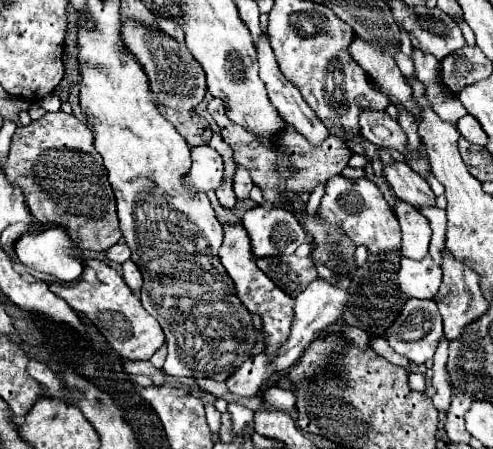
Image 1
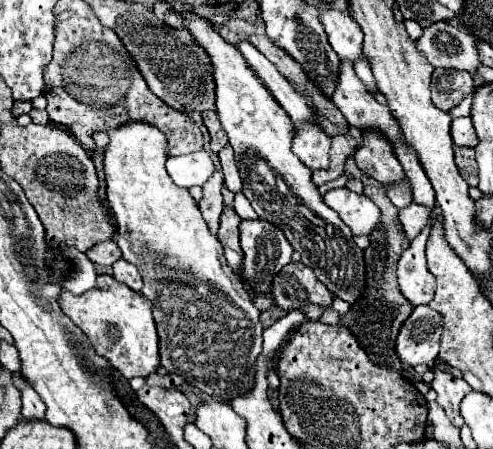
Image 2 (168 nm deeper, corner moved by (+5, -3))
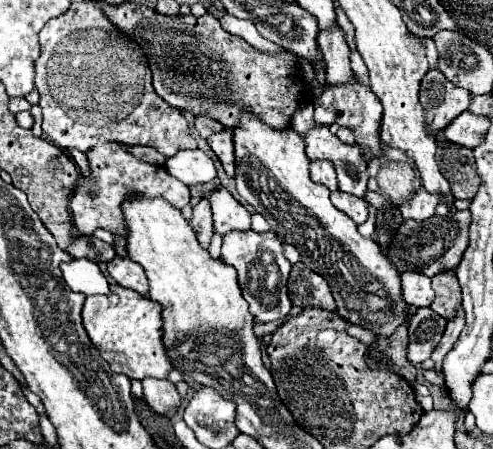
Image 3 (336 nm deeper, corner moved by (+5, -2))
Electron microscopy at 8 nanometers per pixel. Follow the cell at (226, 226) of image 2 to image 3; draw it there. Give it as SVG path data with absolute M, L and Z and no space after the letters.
M226 189L214 191L210 195L210 203L214 213L214 229L218 235L224 237L234 229L250 229L250 211L242 207Z

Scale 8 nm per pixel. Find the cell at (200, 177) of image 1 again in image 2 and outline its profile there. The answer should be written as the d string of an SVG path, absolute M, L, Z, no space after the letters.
M198 150L194 154L168 158L166 170L176 186L192 188L192 186L202 186L214 174L214 164L206 150Z

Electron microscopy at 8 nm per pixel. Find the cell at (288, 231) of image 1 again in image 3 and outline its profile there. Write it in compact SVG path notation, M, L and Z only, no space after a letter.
M232 231L224 237L222 243L222 259L238 271L238 283L244 299L250 303L250 313L256 321L268 323L274 319L282 319L290 313L292 303L288 299L286 281L290 273L290 261L284 257L284 245L274 231L256 233L248 231Z

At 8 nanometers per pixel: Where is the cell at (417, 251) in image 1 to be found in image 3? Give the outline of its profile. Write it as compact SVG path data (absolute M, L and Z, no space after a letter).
M420 189L408 203L400 205L400 213L404 219L424 221L434 215L436 205L438 205L438 197L432 193L426 193L426 189Z

